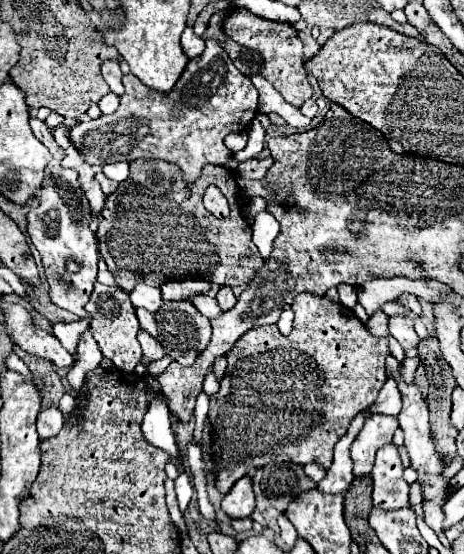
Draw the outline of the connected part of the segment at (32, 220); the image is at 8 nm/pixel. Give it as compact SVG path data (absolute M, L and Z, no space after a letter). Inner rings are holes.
M32 109L30 125L32 125L34 135L50 149L52 161L46 165L44 181L38 191L38 207L28 211L28 215L26 215L28 217L28 235L42 257L46 279L50 283L50 299L58 307L68 309L82 319L88 319L84 305L90 299L90 293L92 293L92 287L94 287L94 281L98 275L98 261L100 261L100 251L98 251L98 243L96 243L98 239L96 239L96 233L90 229L94 215L88 211L90 205L78 183L78 173L74 169L64 169L60 165L64 159L62 157L64 149L54 141L46 123L36 119L34 109ZM52 209L58 213L58 219L60 219L60 233L58 233L58 221L50 221L50 217L48 217L48 213Z

